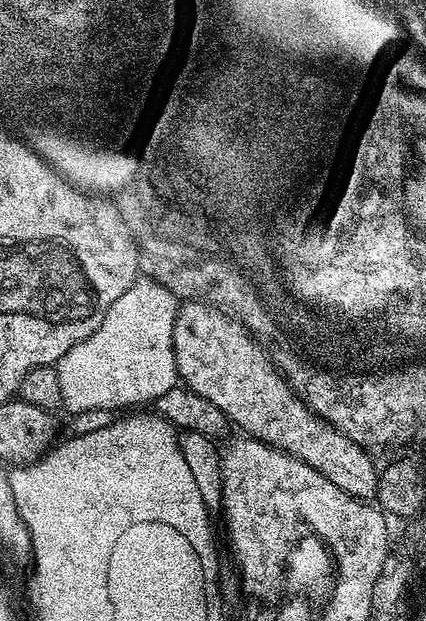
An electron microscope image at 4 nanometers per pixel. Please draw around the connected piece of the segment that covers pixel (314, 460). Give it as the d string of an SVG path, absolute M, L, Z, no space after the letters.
M182 303L177 306L172 348L176 373L183 386L218 405L225 420L229 424L237 423L245 436L269 443L318 469L326 481L334 481L334 485L350 493L350 497L375 500L380 477L377 464L372 464L368 456L371 454L314 414L311 406L290 386L289 380L282 375L280 379L267 353L259 346L264 348L243 323L212 314L204 306L185 307Z

